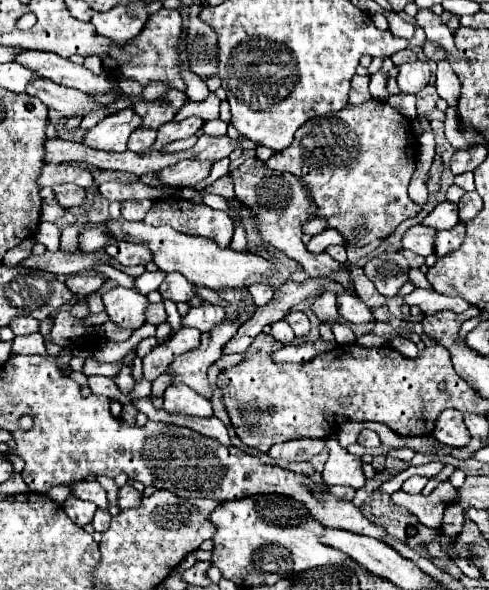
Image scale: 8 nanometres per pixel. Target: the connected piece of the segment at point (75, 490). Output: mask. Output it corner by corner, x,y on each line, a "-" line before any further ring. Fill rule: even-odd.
79,480
79,482
73,482
69,486
71,494
77,496
79,500
89,500
93,504
97,504
97,508
103,508
107,510
109,506
109,500
107,500
107,492
101,488
99,482
89,482
89,480

